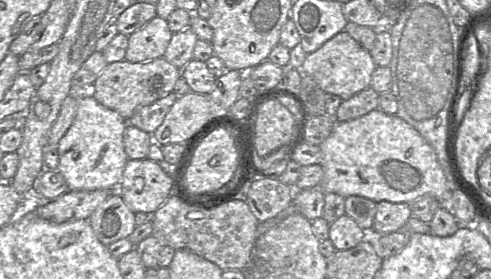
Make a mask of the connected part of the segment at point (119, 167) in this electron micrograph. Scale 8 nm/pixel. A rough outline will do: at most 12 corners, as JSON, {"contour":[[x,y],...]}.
{"contour":[[89,92],[57,144],[69,191],[118,191],[128,120]]}

